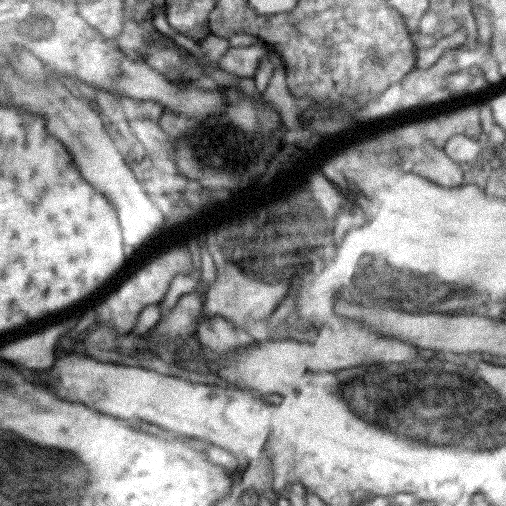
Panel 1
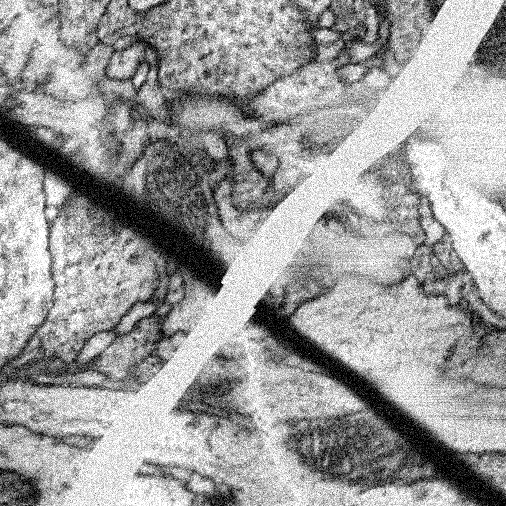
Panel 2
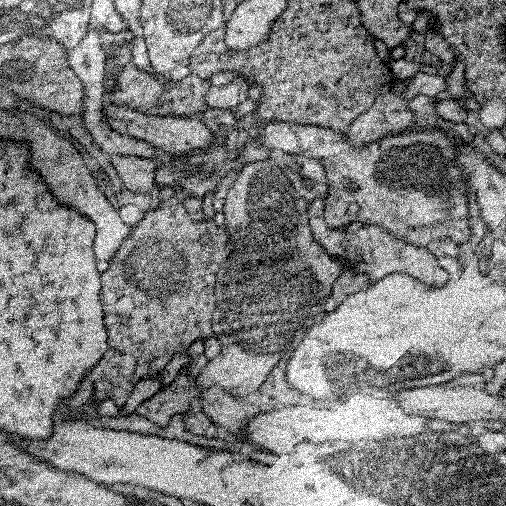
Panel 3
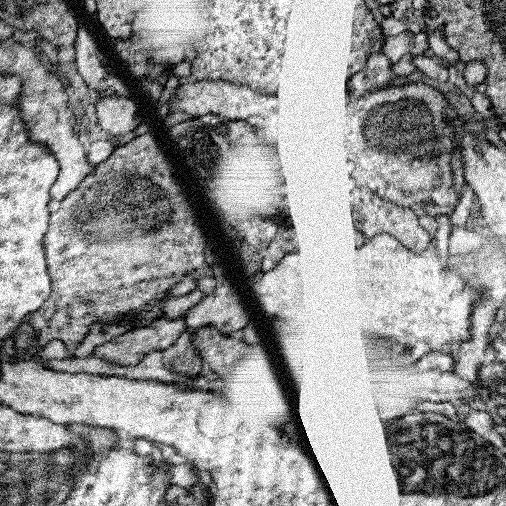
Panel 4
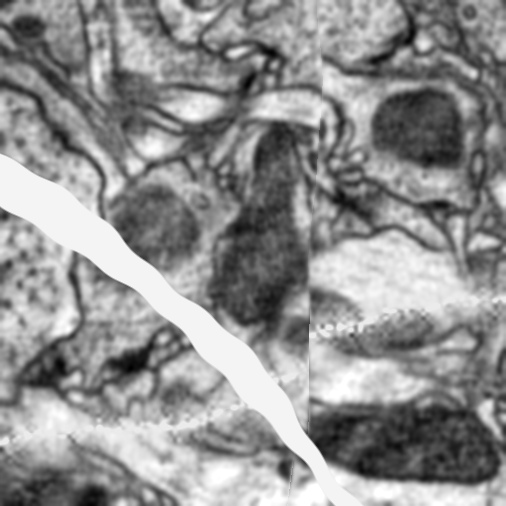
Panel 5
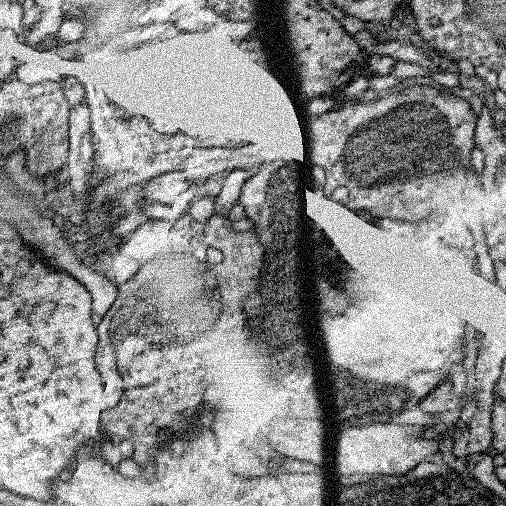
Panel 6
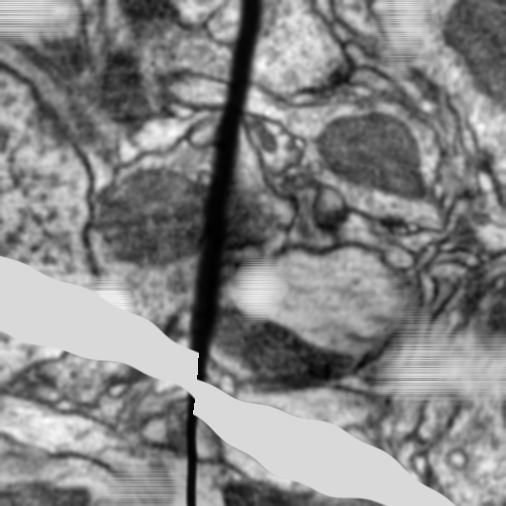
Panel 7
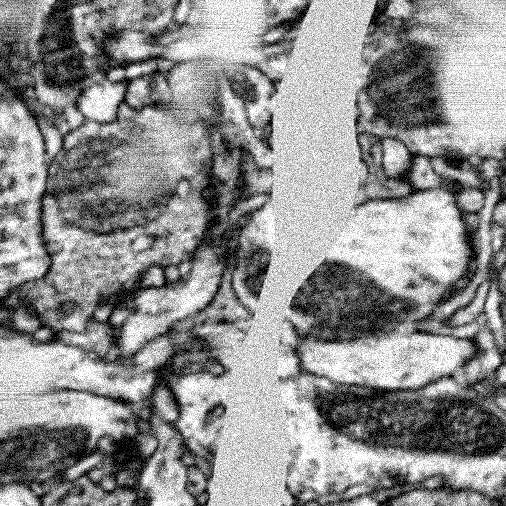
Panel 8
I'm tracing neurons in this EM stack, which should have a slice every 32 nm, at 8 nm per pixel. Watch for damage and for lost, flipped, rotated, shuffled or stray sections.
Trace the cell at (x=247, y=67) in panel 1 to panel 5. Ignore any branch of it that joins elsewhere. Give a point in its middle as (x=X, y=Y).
(x=257, y=61)

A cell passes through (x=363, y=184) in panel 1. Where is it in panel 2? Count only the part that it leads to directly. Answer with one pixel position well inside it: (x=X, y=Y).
(x=326, y=247)

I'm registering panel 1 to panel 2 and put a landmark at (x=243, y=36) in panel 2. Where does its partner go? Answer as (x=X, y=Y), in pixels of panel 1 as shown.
(x=362, y=48)

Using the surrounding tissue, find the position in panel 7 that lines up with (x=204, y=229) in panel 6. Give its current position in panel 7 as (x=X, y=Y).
(x=201, y=157)

